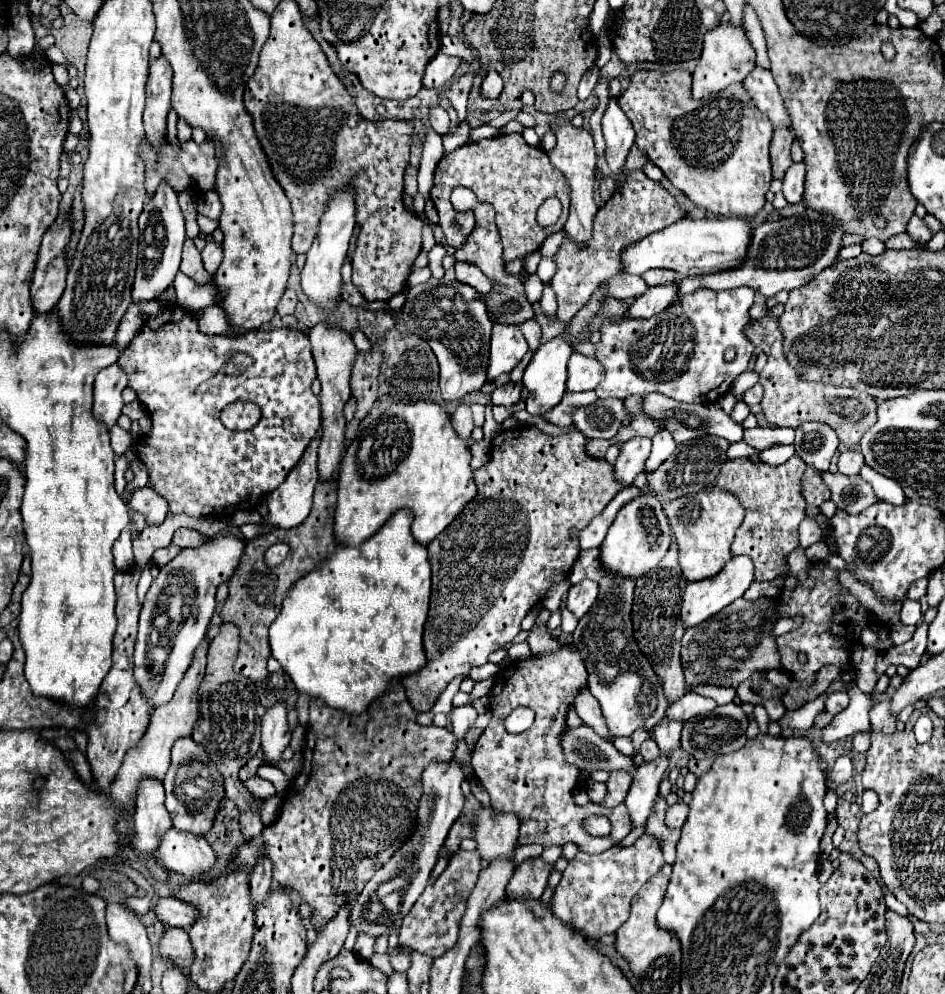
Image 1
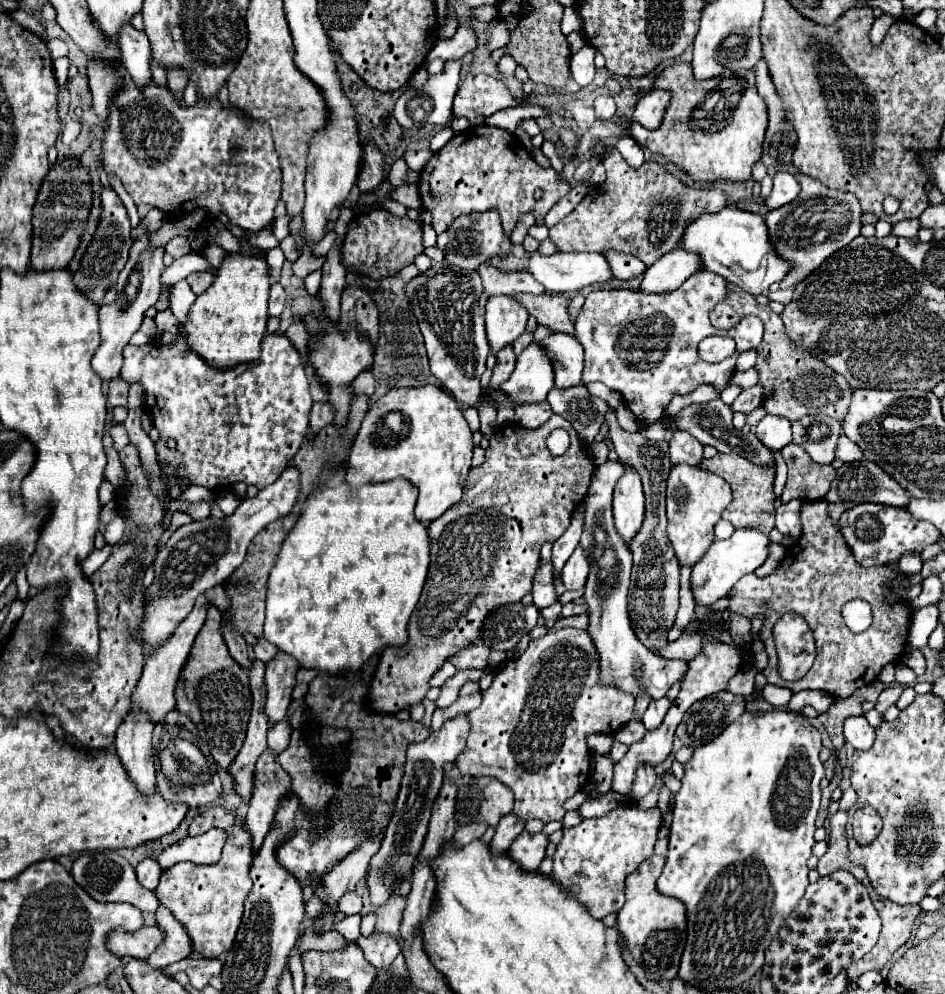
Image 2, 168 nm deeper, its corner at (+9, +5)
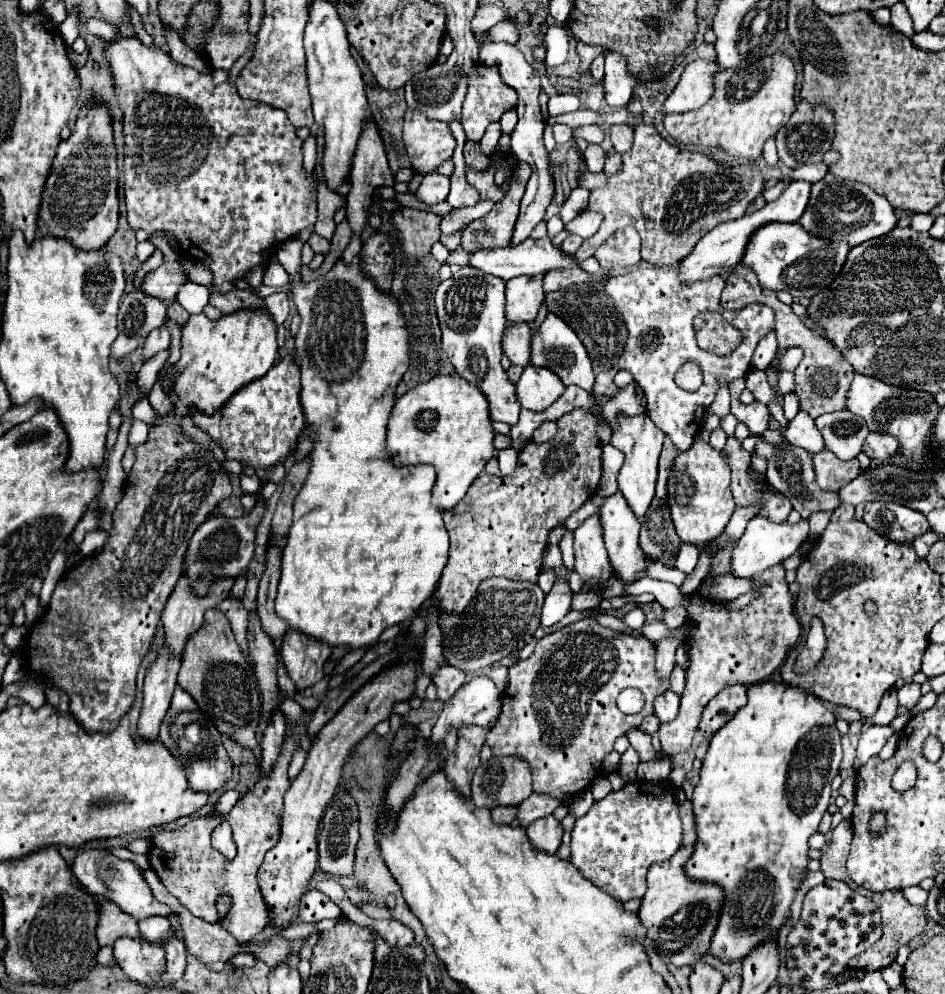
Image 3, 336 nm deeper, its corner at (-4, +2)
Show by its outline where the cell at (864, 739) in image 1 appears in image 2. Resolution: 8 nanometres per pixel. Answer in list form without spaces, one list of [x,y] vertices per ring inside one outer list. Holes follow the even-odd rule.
[[[864,716],[844,720],[844,738],[856,750],[868,750],[874,742],[874,728]]]

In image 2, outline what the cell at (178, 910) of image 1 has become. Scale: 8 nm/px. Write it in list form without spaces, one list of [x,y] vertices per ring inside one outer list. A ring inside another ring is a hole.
[[[100,850],[100,852],[90,852],[80,856],[72,866],[72,876],[78,882],[78,886],[82,886],[98,902],[128,902],[140,908],[142,912],[156,912],[156,908],[160,906],[156,894],[146,890],[136,880],[134,868],[116,850]]]

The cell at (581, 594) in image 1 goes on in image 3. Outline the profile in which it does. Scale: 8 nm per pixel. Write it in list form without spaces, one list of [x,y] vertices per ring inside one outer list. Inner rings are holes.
[[[599,513],[587,517],[575,529],[575,571],[585,585],[601,585],[611,577],[611,563],[603,545]]]

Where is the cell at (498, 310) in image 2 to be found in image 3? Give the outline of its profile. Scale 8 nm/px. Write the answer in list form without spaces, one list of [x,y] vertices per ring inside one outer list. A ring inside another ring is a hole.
[[[515,277],[507,281],[505,315],[509,323],[535,321],[545,297],[543,277]]]

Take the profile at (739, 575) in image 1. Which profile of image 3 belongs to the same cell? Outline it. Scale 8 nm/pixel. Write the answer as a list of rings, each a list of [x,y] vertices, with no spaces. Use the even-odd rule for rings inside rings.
[[[753,517],[743,533],[743,537],[739,539],[739,545],[733,551],[733,575],[739,579],[749,579],[755,573],[761,573],[763,569],[777,565],[781,561],[785,561],[787,557],[791,557],[801,543],[809,537],[809,523],[805,519],[801,519],[795,525],[789,525],[787,521],[781,523],[771,523],[765,517]]]

